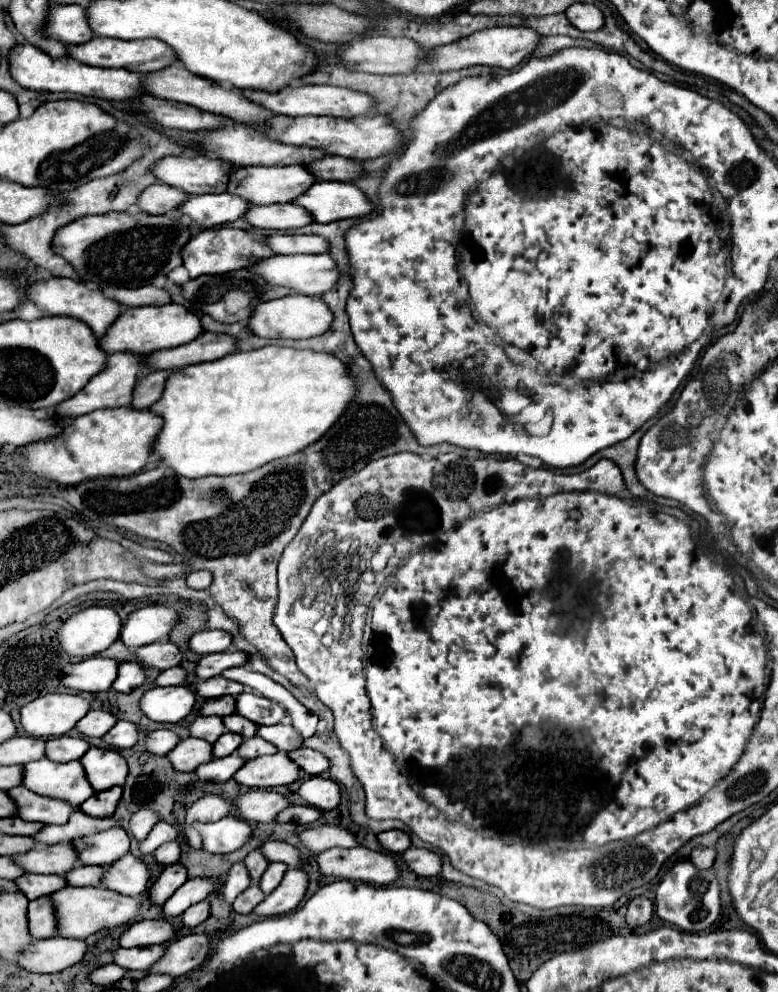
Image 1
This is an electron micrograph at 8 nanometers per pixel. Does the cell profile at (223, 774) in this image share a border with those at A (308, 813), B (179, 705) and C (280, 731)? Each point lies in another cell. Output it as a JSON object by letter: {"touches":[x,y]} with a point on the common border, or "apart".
{"A":"apart","B":"apart","C":"apart"}

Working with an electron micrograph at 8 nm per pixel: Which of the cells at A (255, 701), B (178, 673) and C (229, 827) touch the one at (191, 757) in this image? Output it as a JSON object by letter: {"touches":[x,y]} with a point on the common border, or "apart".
{"A":"apart","B":"apart","C":"apart"}

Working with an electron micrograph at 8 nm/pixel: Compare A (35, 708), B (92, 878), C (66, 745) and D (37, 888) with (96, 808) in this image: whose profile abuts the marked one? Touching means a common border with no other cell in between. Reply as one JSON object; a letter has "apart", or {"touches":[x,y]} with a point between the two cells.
{"A":"apart","B":"apart","C":"apart","D":"apart"}

